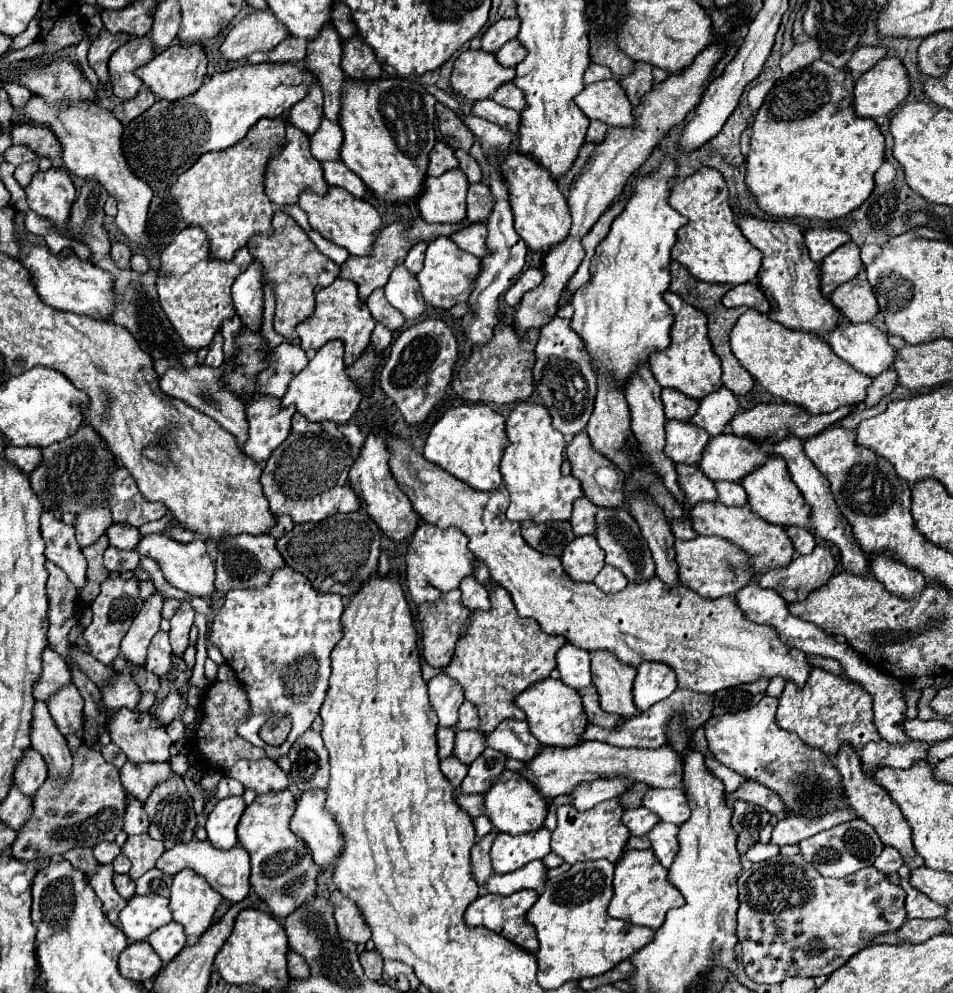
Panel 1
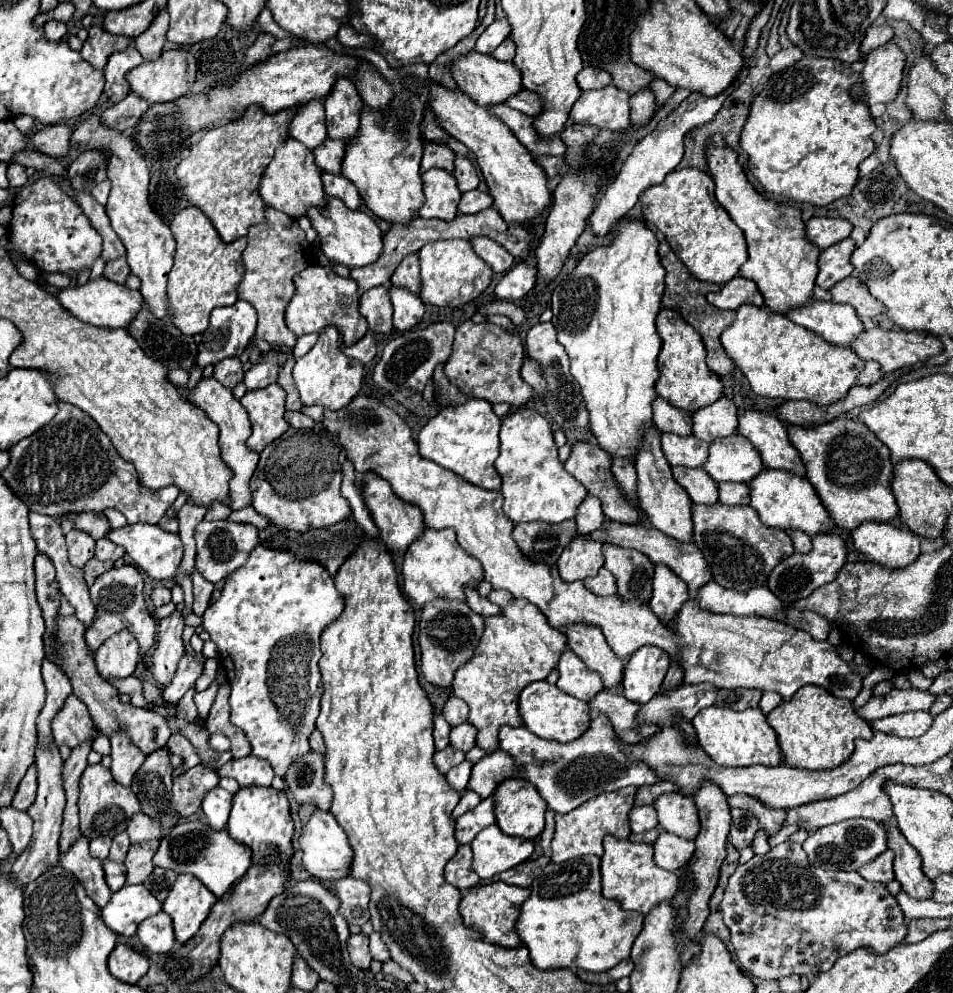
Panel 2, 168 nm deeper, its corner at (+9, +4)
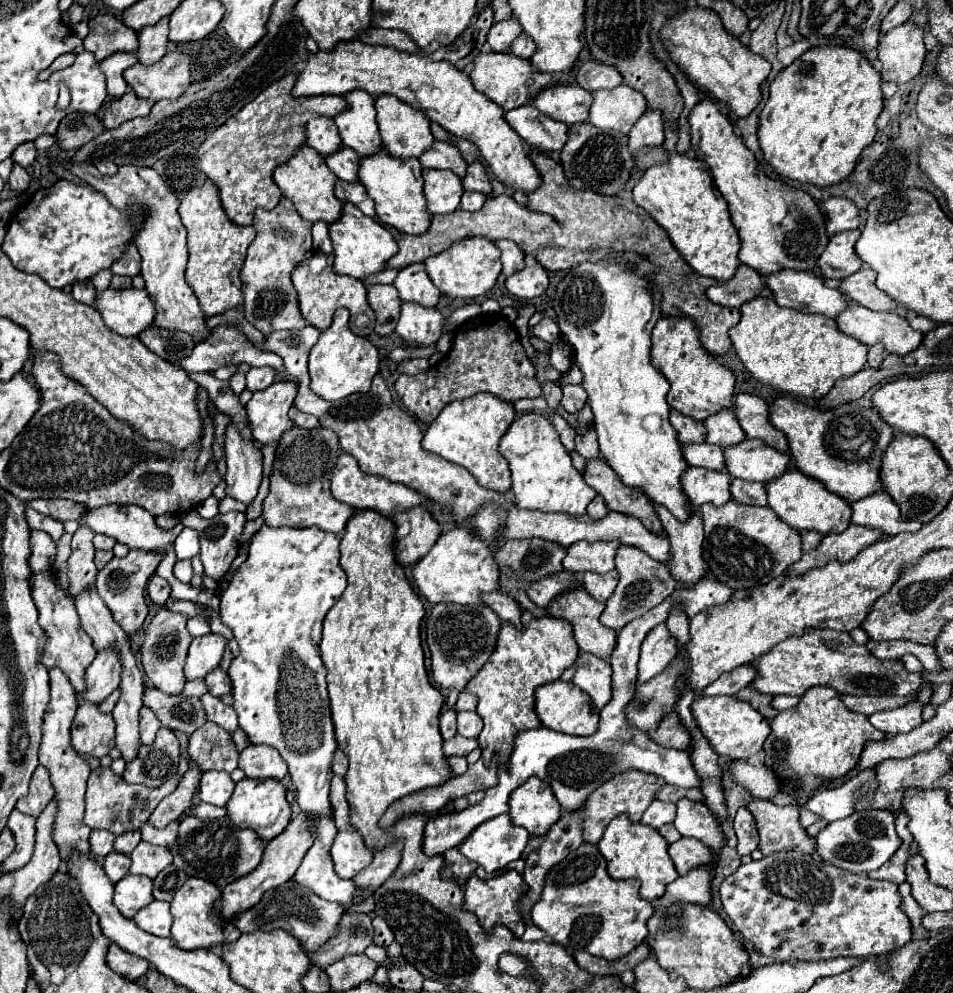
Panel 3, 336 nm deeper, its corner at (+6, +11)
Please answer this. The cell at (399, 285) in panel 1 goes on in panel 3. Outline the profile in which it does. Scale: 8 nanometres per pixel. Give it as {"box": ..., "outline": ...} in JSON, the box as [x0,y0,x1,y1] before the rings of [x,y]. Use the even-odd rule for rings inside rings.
{"box":[396,302,446,346],"outline":[[[412,302],[402,304],[402,314],[396,324],[396,334],[410,346],[432,346],[446,332],[446,318],[436,310],[414,306]]]}

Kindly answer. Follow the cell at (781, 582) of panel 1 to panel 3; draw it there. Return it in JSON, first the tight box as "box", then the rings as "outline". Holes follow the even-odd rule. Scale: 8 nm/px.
{"box":[788,524,884,574],"outline":[[[850,524],[846,532],[842,534],[828,534],[822,538],[820,546],[816,550],[804,552],[802,558],[790,566],[788,574],[802,574],[814,568],[814,560],[816,566],[824,566],[830,560],[846,560],[850,562],[858,552],[862,552],[864,548],[868,548],[870,544],[874,544],[876,540],[880,540],[884,534],[882,530],[874,530],[874,528],[866,528],[866,526],[856,526]]]}

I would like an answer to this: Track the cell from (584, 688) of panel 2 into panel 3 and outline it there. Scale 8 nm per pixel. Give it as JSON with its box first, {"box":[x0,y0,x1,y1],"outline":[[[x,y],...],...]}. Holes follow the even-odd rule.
{"box":[572,654,612,710],"outline":[[[580,654],[576,660],[576,666],[578,666],[578,670],[576,670],[572,682],[590,694],[590,698],[598,710],[604,708],[612,700],[612,668],[610,668],[610,664],[594,654]]]}

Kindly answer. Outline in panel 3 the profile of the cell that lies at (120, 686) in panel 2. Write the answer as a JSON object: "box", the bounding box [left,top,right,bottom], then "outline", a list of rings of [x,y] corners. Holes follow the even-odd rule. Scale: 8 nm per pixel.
{"box":[144,688,206,736],"outline":[[[146,688],[144,706],[148,706],[158,716],[164,728],[184,732],[188,736],[206,722],[206,712],[200,698],[168,696],[160,690]]]}

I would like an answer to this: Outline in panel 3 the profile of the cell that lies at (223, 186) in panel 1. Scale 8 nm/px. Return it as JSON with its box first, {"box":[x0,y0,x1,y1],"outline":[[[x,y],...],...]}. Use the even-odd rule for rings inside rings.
{"box":[198,74,346,226],"outline":[[[288,74],[266,90],[262,90],[252,102],[248,102],[238,114],[228,118],[218,126],[206,142],[198,148],[198,162],[204,174],[218,186],[220,200],[232,222],[240,226],[250,226],[256,208],[272,210],[278,206],[282,192],[272,180],[276,166],[284,164],[294,156],[298,146],[306,144],[306,124],[310,118],[328,116],[344,112],[346,100],[342,96],[304,96],[294,98],[292,88],[296,84],[296,74]]]}

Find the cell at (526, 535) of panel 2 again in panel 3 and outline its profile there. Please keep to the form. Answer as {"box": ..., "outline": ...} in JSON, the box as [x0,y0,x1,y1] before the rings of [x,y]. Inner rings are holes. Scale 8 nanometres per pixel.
{"box":[494,538,566,592],"outline":[[[526,538],[526,540],[514,540],[514,542],[506,542],[502,548],[496,550],[494,558],[496,564],[500,568],[500,588],[504,592],[524,592],[528,588],[528,584],[542,580],[544,576],[552,576],[556,572],[562,572],[562,558],[566,556],[566,548],[554,544],[554,542],[546,542],[546,540],[538,540],[538,538]]]}

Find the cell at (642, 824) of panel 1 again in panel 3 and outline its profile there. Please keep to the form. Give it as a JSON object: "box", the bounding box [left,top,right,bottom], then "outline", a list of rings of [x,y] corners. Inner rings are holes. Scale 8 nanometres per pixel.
{"box":[642,800,676,828],"outline":[[[654,800],[650,804],[650,808],[644,812],[642,822],[652,826],[652,828],[660,828],[664,824],[672,824],[676,818],[676,804],[674,802],[660,802]]]}

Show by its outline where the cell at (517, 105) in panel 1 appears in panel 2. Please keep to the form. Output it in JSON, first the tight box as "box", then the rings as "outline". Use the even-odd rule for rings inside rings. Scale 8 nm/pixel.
{"box":[505,89,541,117],"outline":[[[521,89],[521,91],[515,93],[513,97],[509,97],[505,103],[507,103],[507,107],[517,109],[517,111],[529,115],[529,117],[535,117],[535,113],[541,111],[541,101],[539,101],[539,97],[537,97],[535,93],[531,93],[531,91],[527,91],[527,89]]]}

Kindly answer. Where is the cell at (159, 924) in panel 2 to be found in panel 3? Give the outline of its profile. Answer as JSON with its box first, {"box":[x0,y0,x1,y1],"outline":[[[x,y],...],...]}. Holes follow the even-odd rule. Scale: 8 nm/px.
{"box":[132,902,172,936],"outline":[[[150,902],[146,908],[138,910],[138,914],[132,918],[136,926],[148,934],[154,936],[170,936],[172,926],[172,914],[168,902]]]}

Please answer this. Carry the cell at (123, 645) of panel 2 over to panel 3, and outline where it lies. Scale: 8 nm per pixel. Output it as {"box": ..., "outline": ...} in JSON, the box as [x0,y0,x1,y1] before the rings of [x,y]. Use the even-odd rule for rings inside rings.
{"box":[78,650,120,704],"outline":[[[116,650],[98,652],[96,660],[86,668],[84,682],[86,682],[86,690],[78,694],[78,704],[80,702],[90,702],[90,704],[104,702],[120,684],[118,652]]]}

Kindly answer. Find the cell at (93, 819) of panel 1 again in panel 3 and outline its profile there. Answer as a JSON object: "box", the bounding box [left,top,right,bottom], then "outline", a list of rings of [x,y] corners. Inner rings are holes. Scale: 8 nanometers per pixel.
{"box":[84,768,180,836],"outline":[[[98,768],[92,770],[88,778],[88,788],[86,788],[86,812],[84,812],[84,824],[90,826],[92,830],[96,828],[106,828],[112,830],[116,836],[138,830],[152,814],[152,810],[158,806],[158,802],[172,793],[178,786],[180,777],[176,773],[172,778],[158,788],[148,788],[148,786],[138,786],[138,784],[126,784],[120,776],[112,774],[110,768]]]}

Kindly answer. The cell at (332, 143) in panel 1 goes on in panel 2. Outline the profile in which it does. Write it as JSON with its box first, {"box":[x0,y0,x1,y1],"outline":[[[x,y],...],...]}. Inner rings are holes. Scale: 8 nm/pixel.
{"box":[313,137,343,173],"outline":[[[327,137],[319,147],[313,149],[315,163],[321,171],[341,173],[341,159],[343,159],[343,141]]]}

